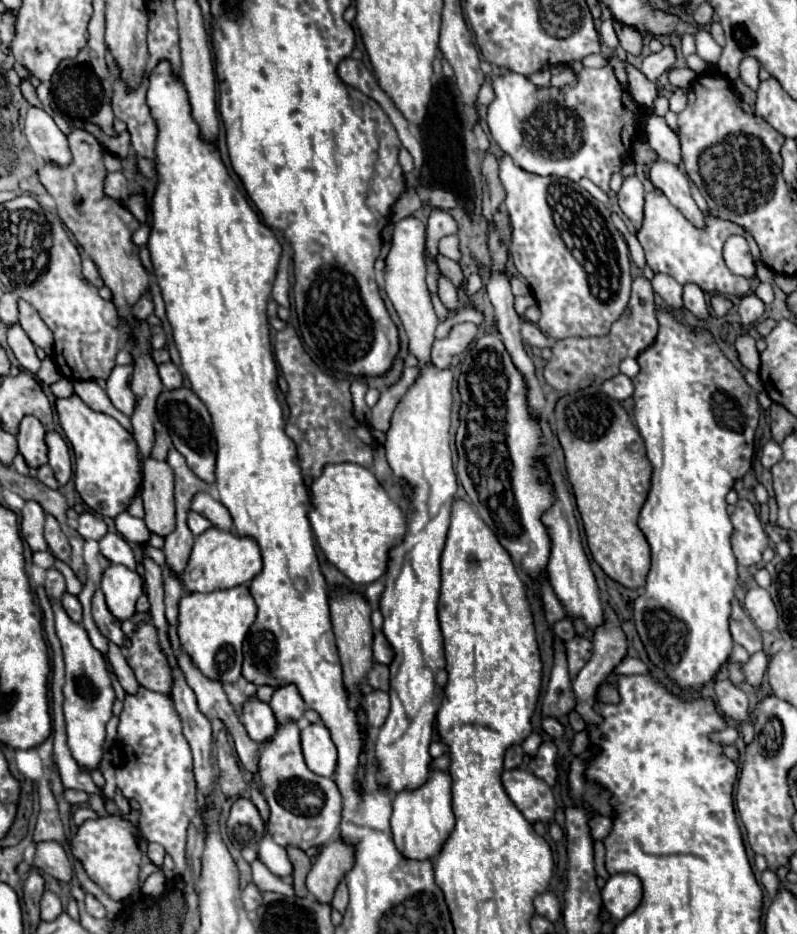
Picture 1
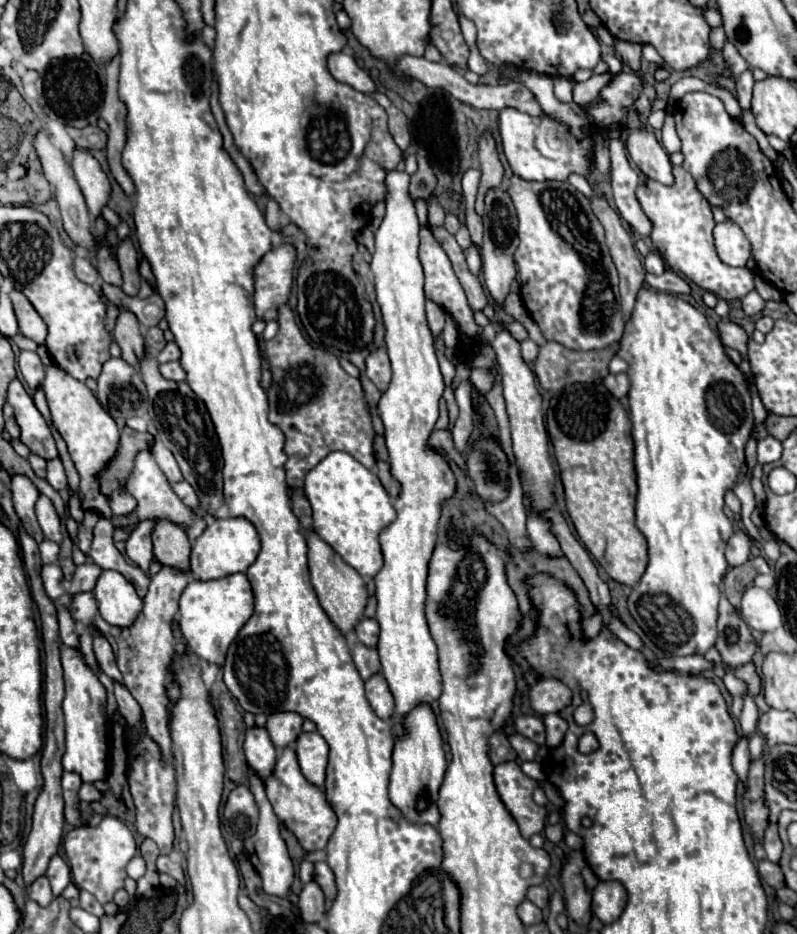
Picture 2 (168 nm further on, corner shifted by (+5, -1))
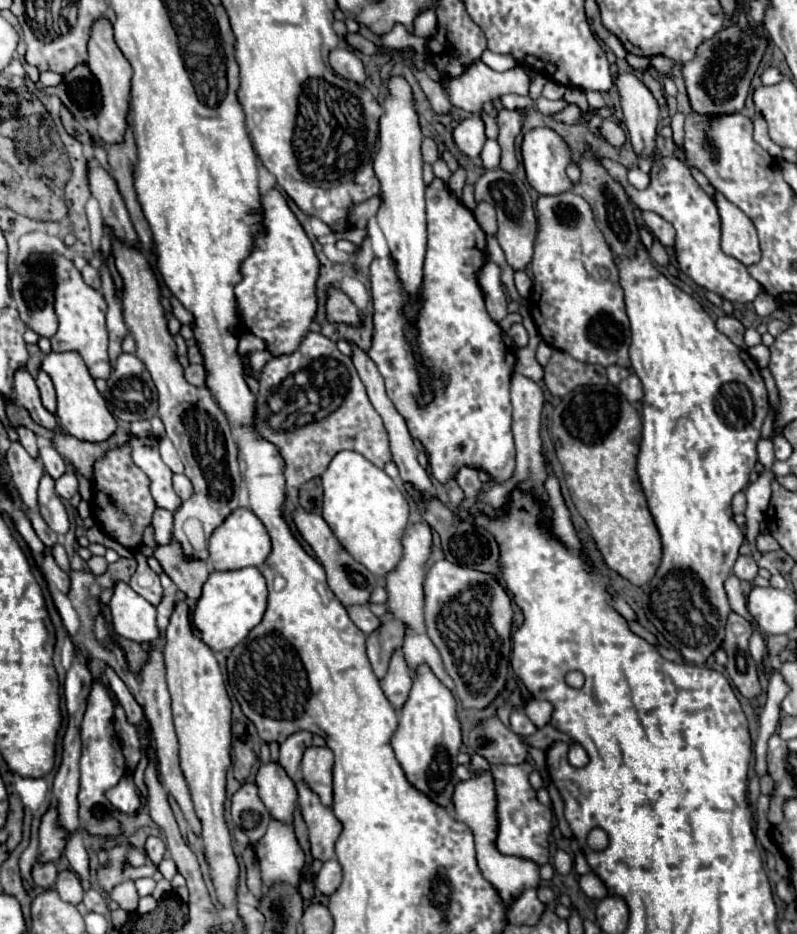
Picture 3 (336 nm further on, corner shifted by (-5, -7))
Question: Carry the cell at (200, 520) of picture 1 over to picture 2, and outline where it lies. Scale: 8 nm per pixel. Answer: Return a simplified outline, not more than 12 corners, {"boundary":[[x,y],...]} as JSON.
{"boundary":[[150,451],[136,457],[126,481],[138,501],[130,515],[114,515],[116,529],[166,517],[194,541],[206,519],[188,509]]}

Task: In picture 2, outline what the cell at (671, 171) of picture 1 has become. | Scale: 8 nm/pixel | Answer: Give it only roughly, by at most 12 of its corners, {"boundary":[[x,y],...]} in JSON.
{"boundary":[[628,115],[626,149],[648,179],[674,185],[670,155]]}

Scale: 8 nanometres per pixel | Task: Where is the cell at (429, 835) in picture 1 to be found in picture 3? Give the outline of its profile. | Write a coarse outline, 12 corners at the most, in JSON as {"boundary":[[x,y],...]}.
{"boundary":[[424,663],[390,745],[408,781],[452,809],[456,697]]}

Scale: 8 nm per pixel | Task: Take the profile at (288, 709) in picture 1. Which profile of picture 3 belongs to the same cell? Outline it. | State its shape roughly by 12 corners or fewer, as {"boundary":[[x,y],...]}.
{"boundary":[[308,731],[290,735],[280,745],[280,767],[292,781],[304,751],[312,745]]}

